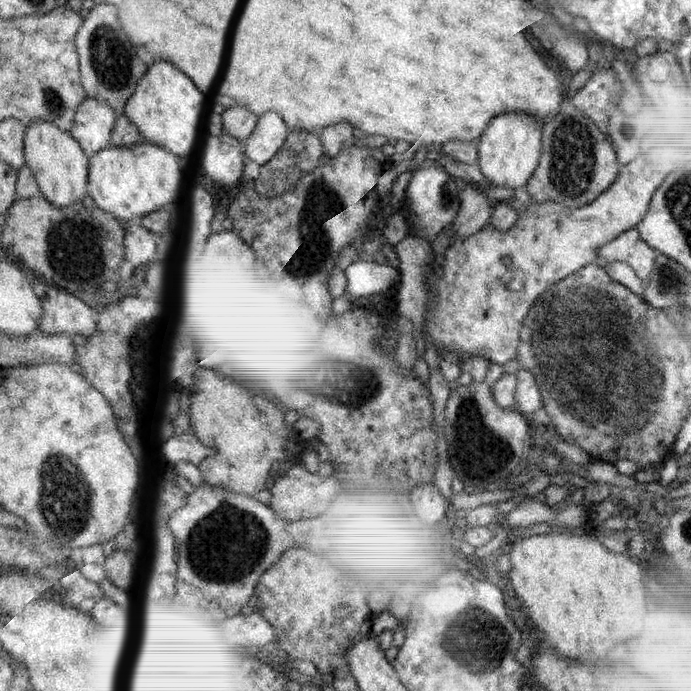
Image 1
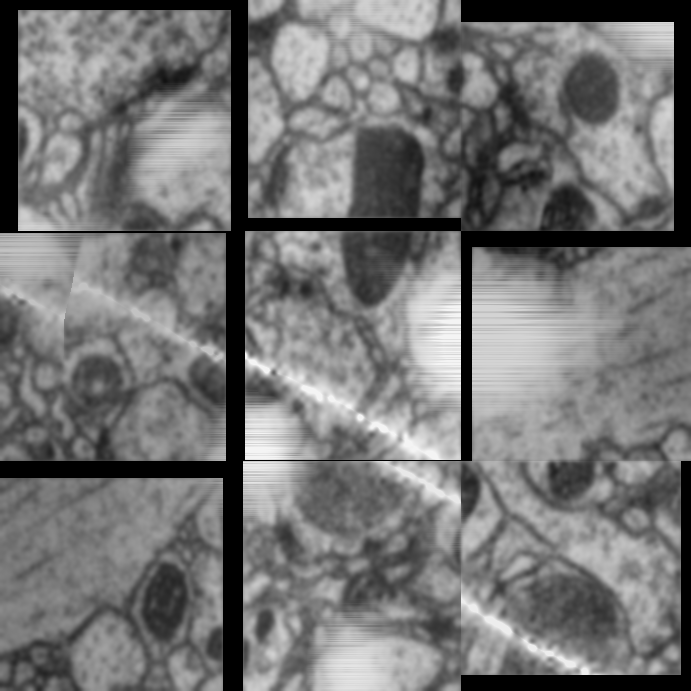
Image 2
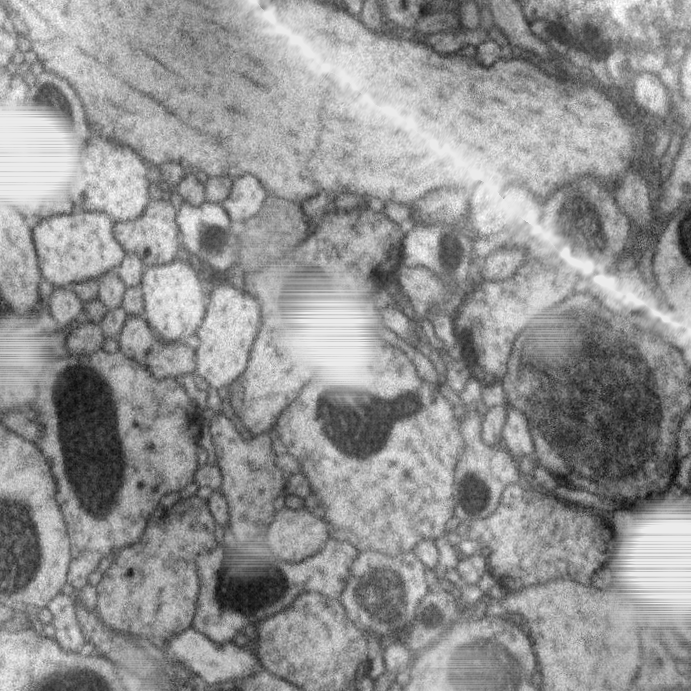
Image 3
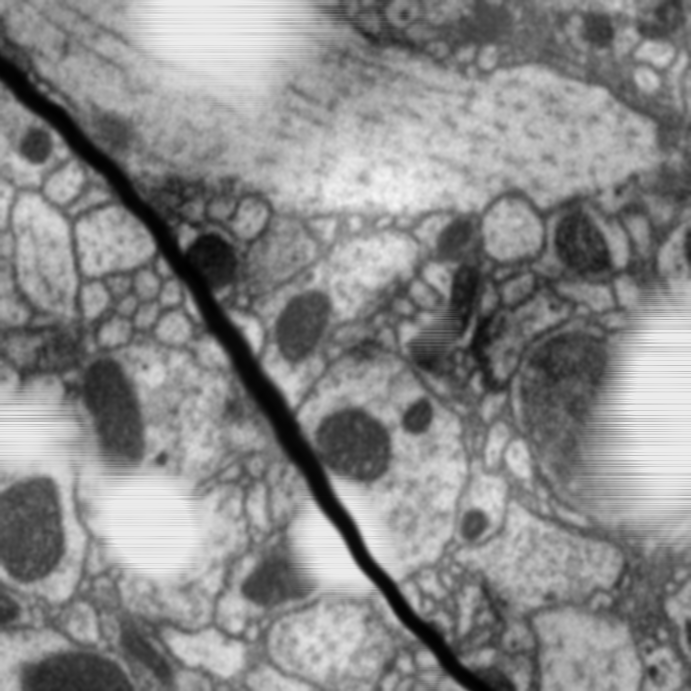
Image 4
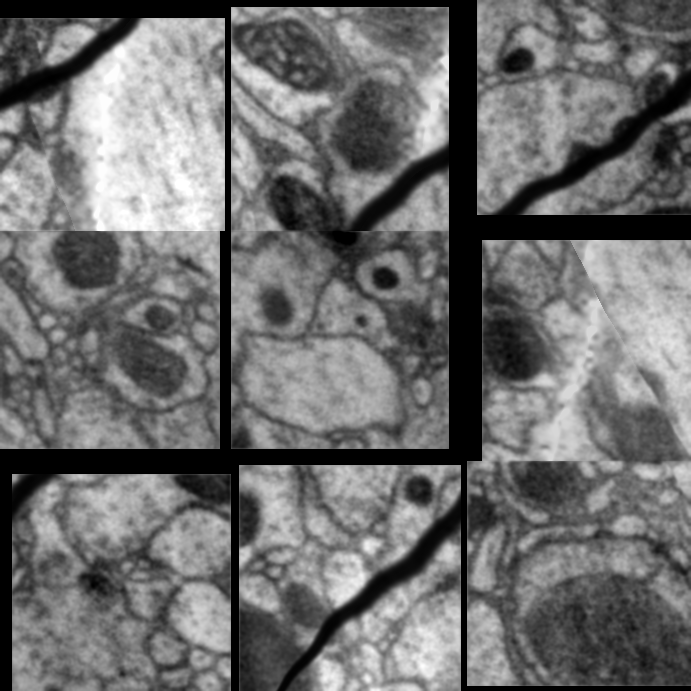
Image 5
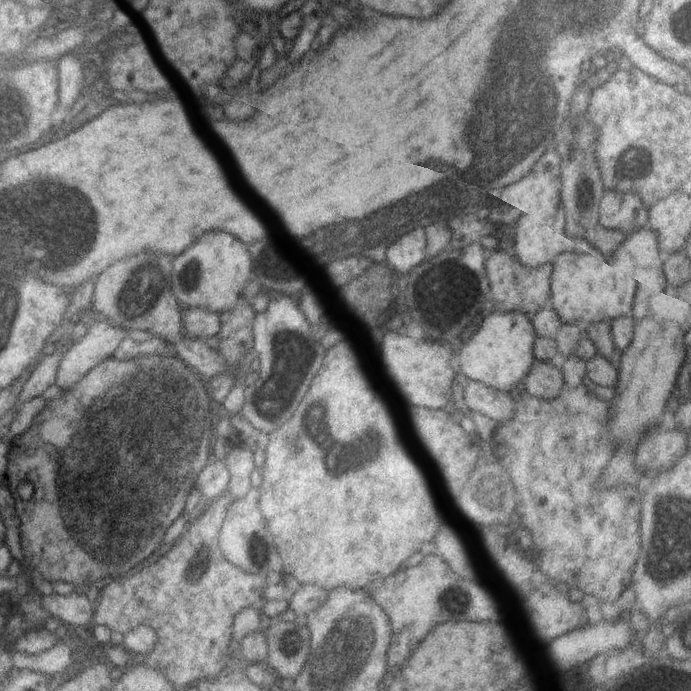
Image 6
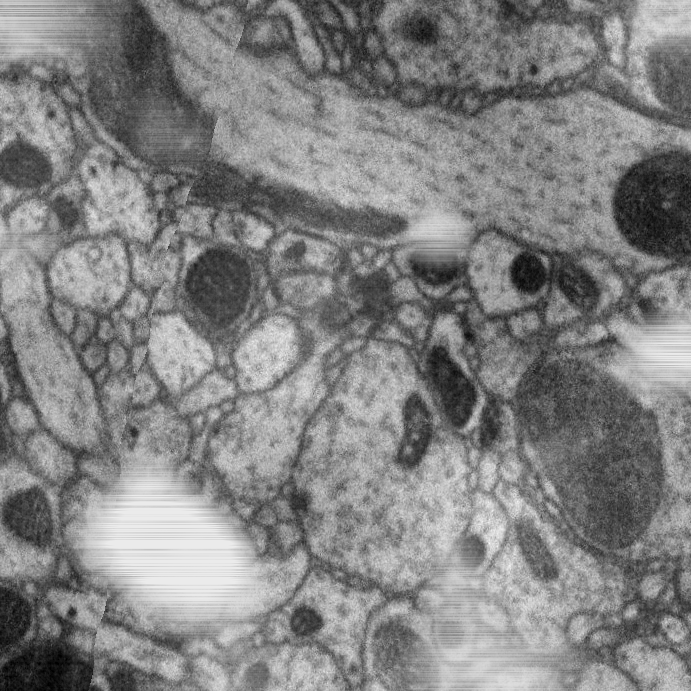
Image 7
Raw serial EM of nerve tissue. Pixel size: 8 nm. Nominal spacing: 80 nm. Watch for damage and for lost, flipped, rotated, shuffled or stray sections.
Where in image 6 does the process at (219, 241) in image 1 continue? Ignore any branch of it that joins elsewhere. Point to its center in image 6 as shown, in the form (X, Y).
(415, 370)

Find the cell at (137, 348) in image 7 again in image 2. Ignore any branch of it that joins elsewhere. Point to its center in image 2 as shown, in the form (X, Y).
(336, 95)

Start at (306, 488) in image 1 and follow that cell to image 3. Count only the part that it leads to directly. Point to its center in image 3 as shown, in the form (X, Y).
(292, 535)

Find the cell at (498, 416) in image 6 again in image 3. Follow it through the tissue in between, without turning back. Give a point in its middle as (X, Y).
(174, 360)

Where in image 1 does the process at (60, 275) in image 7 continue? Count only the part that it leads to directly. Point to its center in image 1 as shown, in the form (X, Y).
(130, 182)

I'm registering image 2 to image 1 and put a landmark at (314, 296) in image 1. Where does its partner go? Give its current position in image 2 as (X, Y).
(575, 130)

